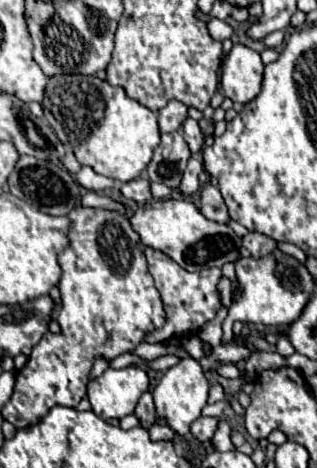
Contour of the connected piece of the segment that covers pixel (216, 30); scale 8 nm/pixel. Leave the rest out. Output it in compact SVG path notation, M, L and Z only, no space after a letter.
M212 19L212 21L208 23L208 31L210 31L210 35L212 35L216 41L224 41L224 39L228 39L228 37L232 35L232 27L230 27L228 23L220 21L220 19Z

